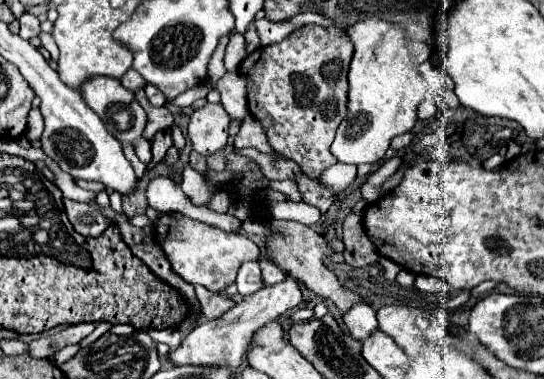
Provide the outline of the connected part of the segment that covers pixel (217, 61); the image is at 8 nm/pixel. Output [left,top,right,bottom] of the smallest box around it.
[209,36,229,84]

